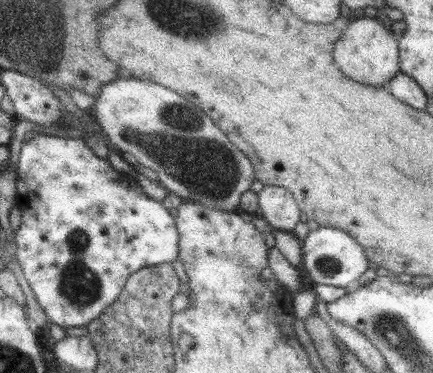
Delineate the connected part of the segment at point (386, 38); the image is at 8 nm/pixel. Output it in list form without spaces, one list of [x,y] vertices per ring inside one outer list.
[[[375,17],[350,18],[338,40],[334,42],[332,59],[342,74],[353,81],[370,86],[385,86],[399,71],[398,37]]]

